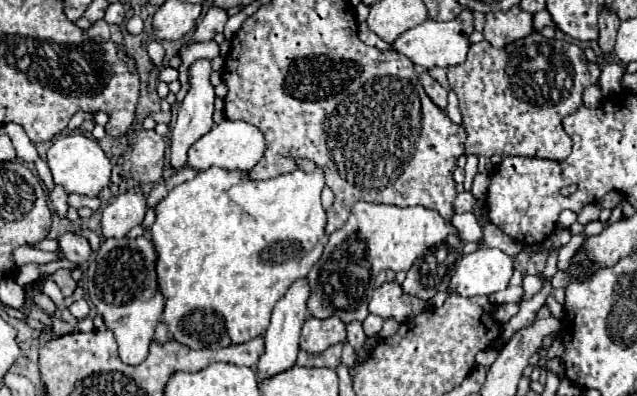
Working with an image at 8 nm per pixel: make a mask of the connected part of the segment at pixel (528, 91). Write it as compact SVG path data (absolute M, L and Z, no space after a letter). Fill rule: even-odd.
M532 32L526 38L520 38L500 50L492 48L486 40L472 44L466 56L466 62L448 68L448 82L458 96L462 122L466 126L466 156L488 156L494 154L522 156L522 158L546 158L562 162L572 150L572 140L562 128L562 118L574 114L582 106L582 90L596 84L600 76L598 64L590 64L584 58L584 52L566 40L544 38L538 32Z

